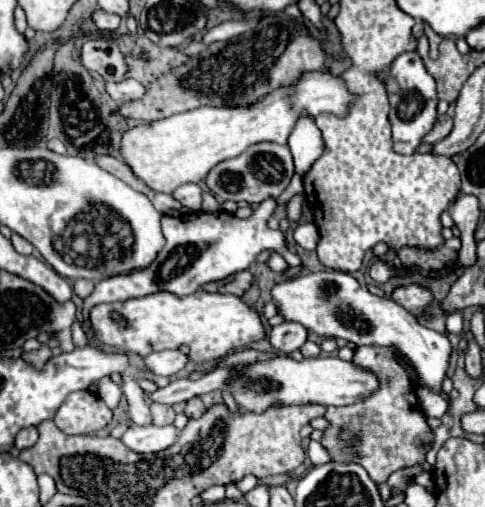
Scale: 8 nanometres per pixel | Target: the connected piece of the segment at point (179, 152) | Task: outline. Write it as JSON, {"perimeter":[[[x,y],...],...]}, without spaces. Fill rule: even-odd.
{"perimeter":[[[303,72],[293,86],[281,86],[253,106],[199,106],[189,112],[173,114],[153,124],[135,126],[123,134],[121,158],[133,172],[157,192],[173,192],[187,182],[203,180],[213,166],[235,158],[257,142],[287,144],[287,138],[301,116],[317,114],[345,116],[357,96],[345,86],[343,78],[327,72]]]}

